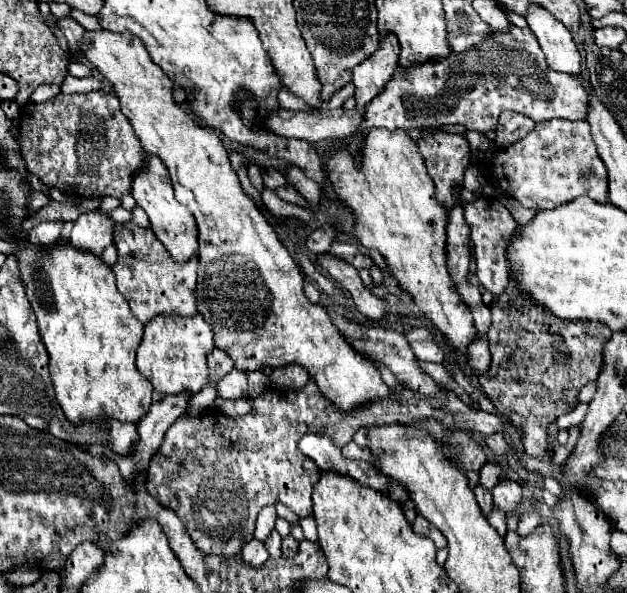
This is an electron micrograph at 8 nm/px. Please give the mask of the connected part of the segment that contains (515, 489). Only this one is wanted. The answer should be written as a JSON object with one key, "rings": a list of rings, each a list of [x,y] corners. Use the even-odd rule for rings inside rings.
{"rings":[[[502,476],[500,482],[492,488],[492,494],[496,506],[500,506],[504,512],[516,512],[516,506],[520,504],[522,496],[522,486],[514,478]]]}

